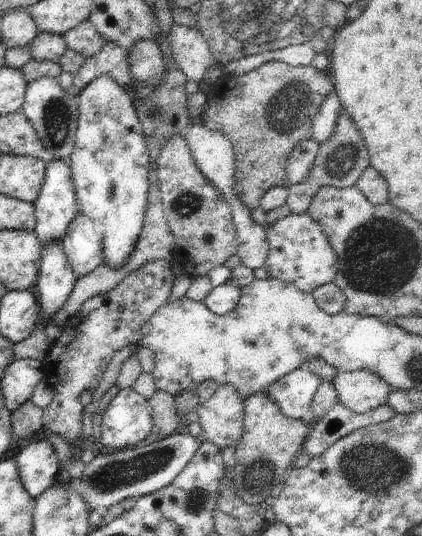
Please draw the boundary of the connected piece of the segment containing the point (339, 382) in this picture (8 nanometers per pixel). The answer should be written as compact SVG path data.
M366 369L339 370L331 382L338 401L355 413L365 413L382 406L392 392L385 380Z

